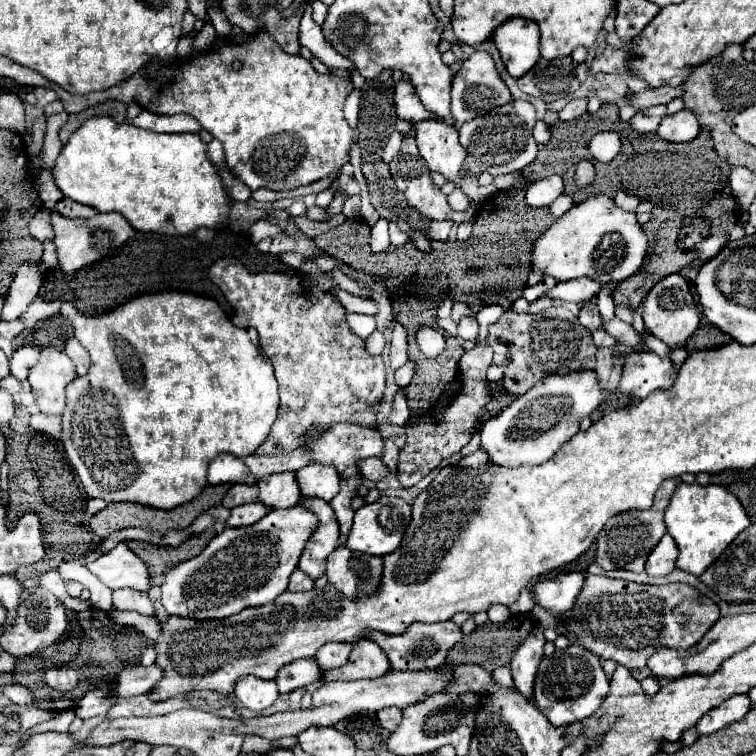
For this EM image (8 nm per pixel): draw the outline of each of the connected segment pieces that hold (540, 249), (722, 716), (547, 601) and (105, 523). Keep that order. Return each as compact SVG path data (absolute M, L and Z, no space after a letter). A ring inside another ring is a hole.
M593 195L577 203L551 229L547 229L533 249L533 271L543 271L559 281L577 277L597 279L601 285L631 277L647 255L647 235L637 223L637 215L623 211L607 195Z
M735 695L729 697L727 701L723 701L723 705L711 709L705 717L699 719L699 723L695 725L695 729L701 735L709 735L715 733L739 719L743 719L747 715L747 711L751 709L751 699L747 695Z
M585 571L565 573L565 575L559 575L557 579L539 581L537 585L533 585L537 605L541 605L543 609L555 615L569 611L583 587L583 581L585 581Z
M209 485L207 489L203 489L201 495L197 495L193 501L175 507L171 511L161 511L155 507L145 507L145 505L137 505L137 503L109 503L103 511L99 511L97 515L91 517L89 527L95 535L99 535L101 539L107 539L111 533L125 529L125 527L141 527L141 529L155 529L155 531L169 531L169 529L185 529L189 527L201 513L209 511L215 505L221 505L223 495L227 493L229 485Z

